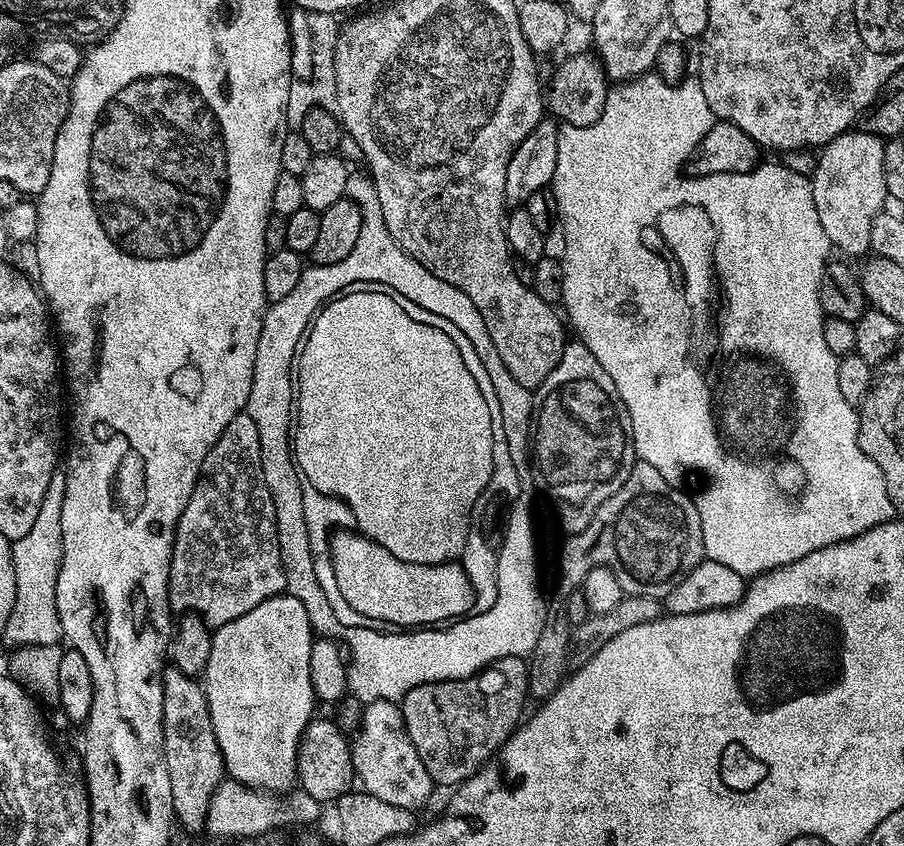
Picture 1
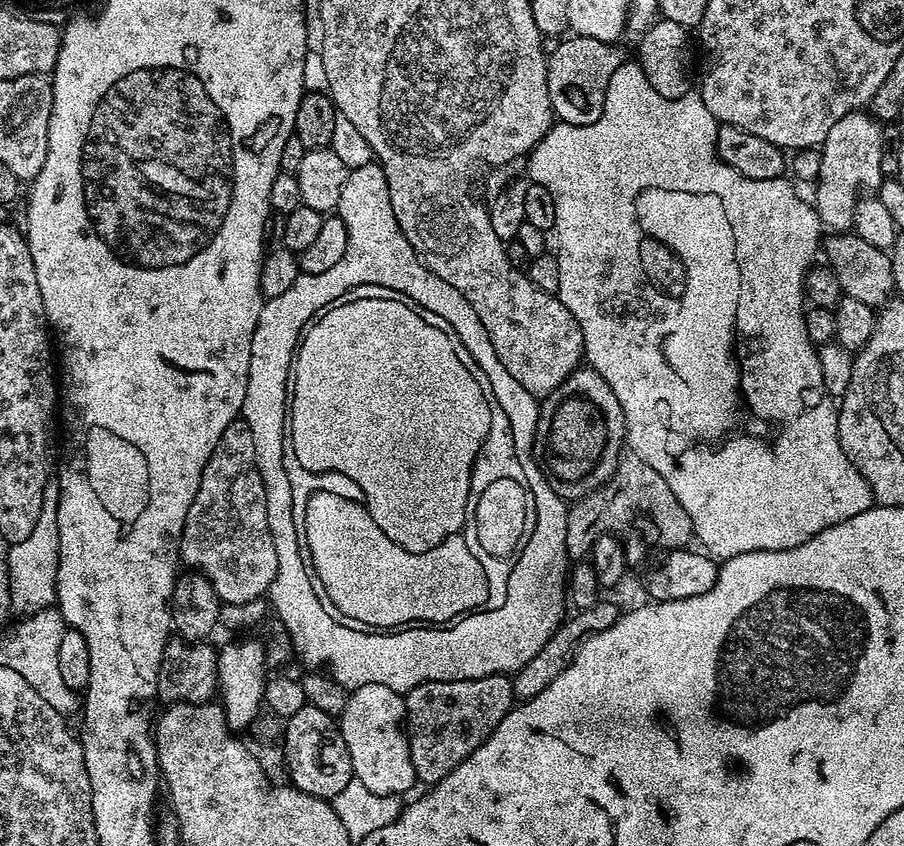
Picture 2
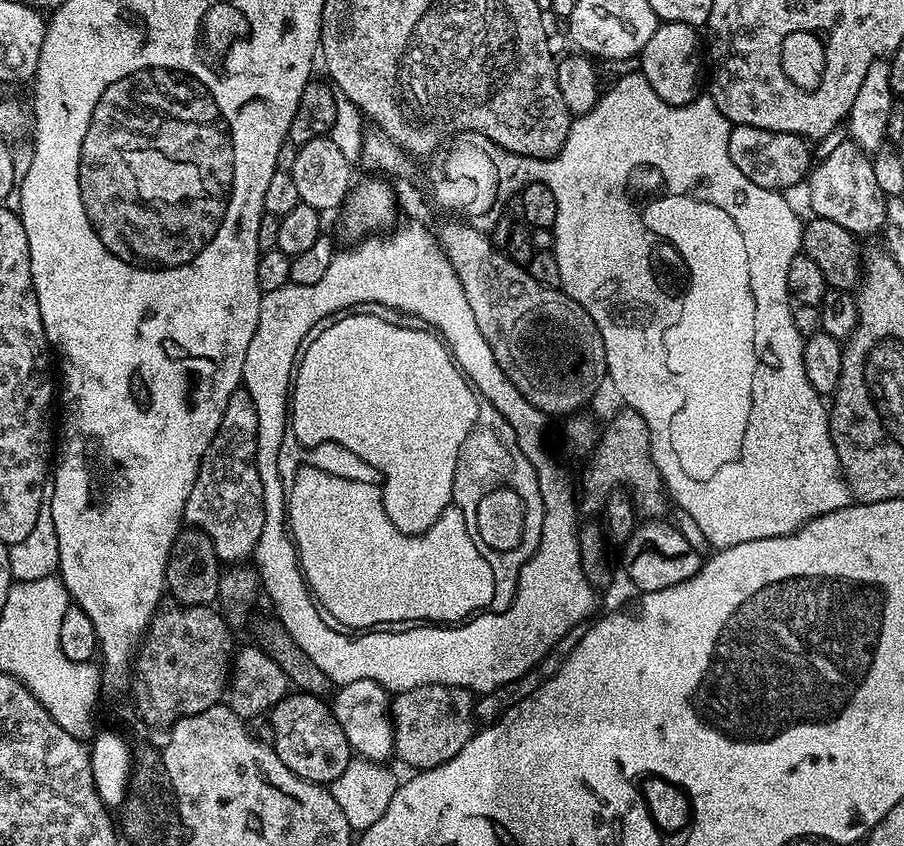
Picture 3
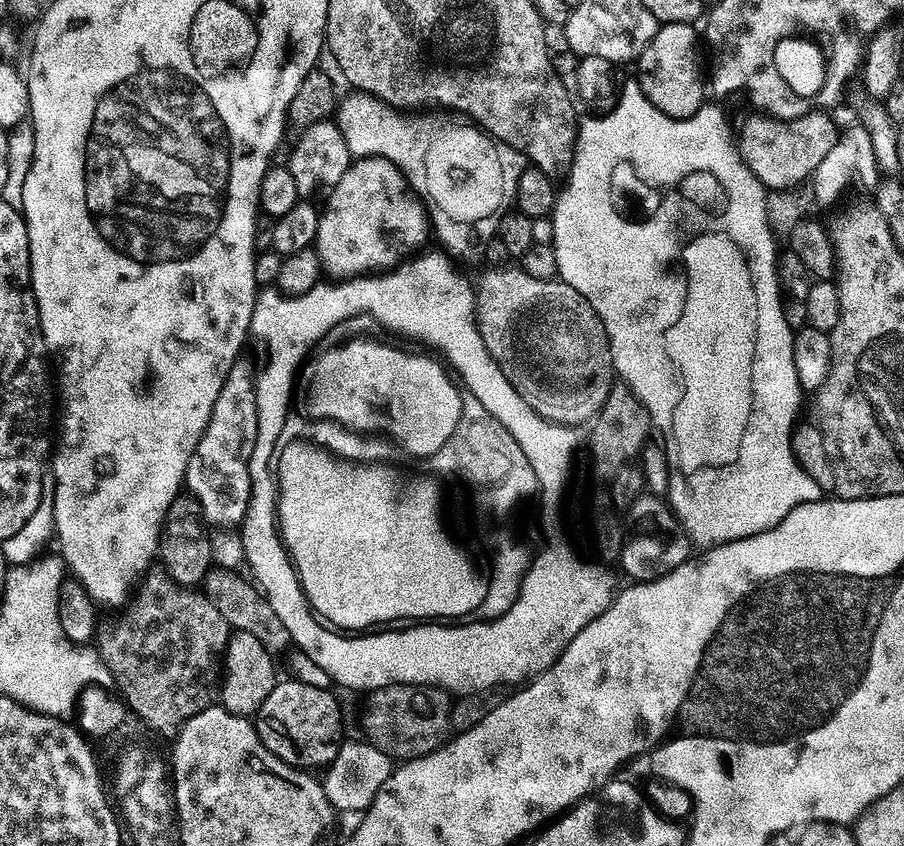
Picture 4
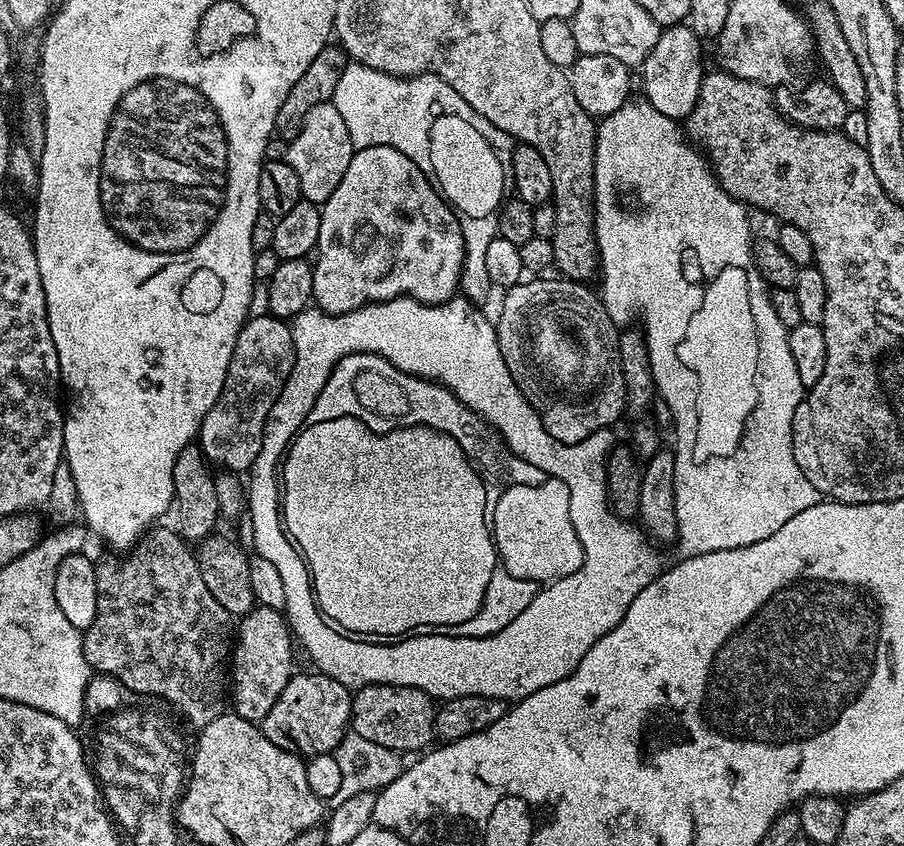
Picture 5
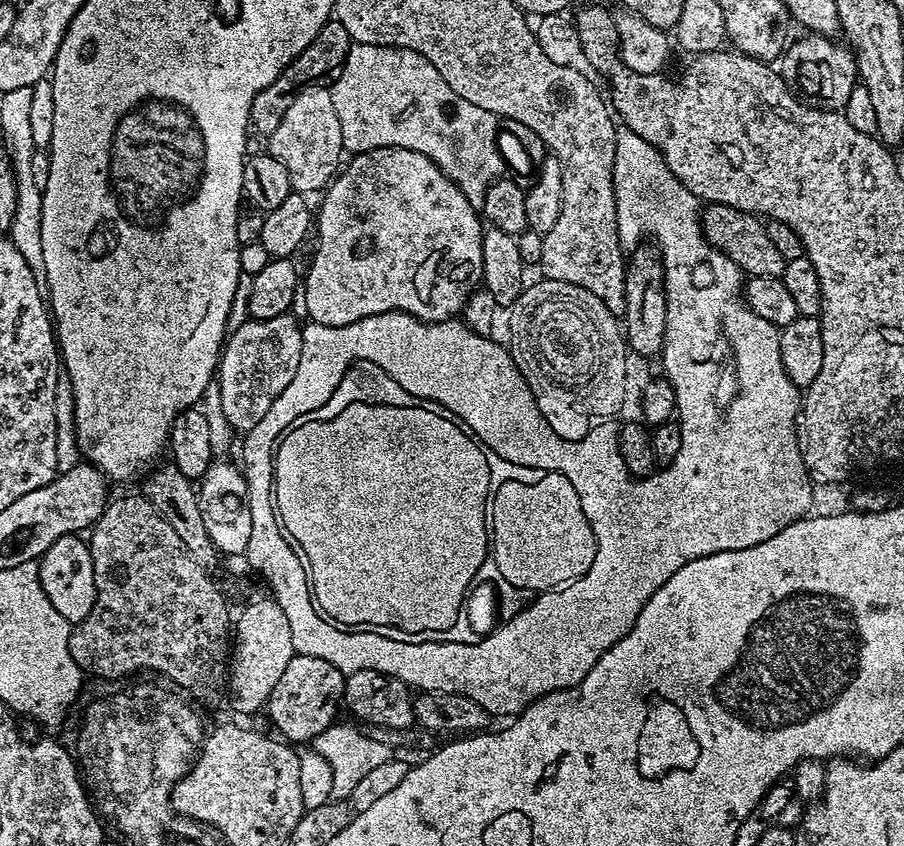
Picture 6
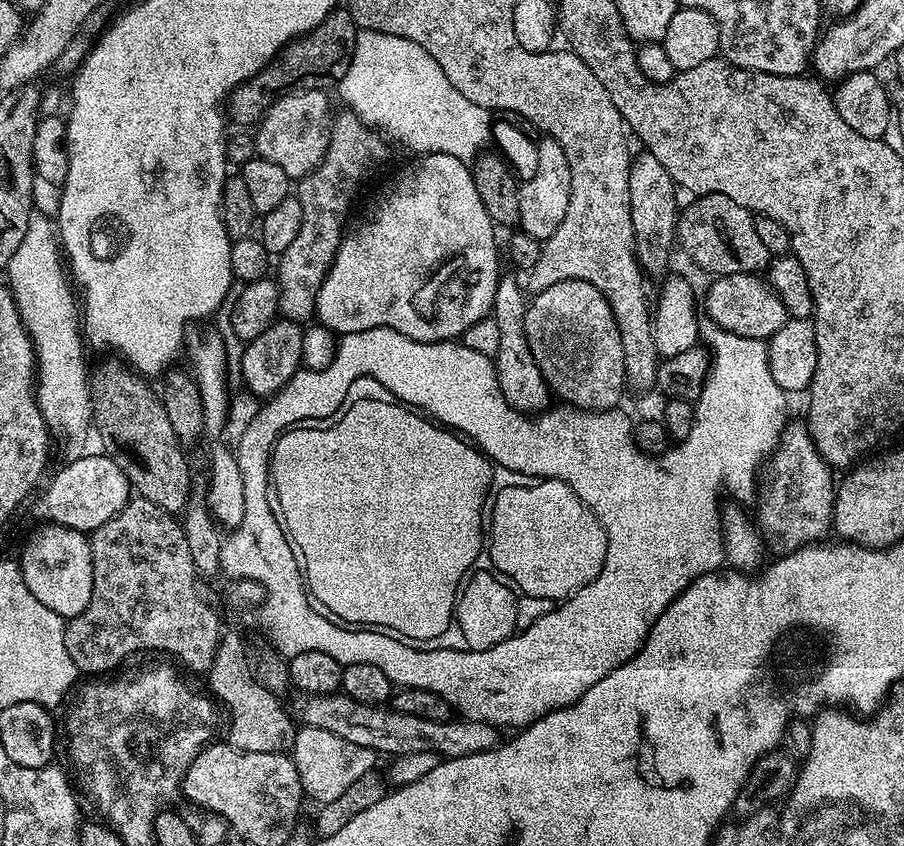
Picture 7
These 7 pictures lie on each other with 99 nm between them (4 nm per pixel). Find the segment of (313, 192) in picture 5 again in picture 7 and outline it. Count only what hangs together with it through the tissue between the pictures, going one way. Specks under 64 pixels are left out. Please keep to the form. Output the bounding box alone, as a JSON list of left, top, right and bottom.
[254,88,328,178]

